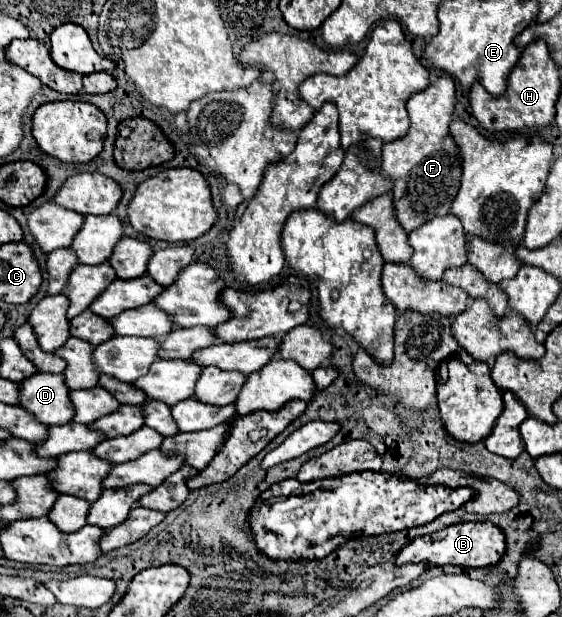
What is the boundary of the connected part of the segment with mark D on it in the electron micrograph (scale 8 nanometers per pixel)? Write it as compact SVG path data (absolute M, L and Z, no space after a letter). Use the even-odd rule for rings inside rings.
M32 374L18 382L18 406L46 426L66 424L74 416L62 374Z

